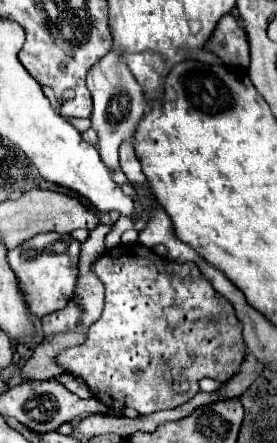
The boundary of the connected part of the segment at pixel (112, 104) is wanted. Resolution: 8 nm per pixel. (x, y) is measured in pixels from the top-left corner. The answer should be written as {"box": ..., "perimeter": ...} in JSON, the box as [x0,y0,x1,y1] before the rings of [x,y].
{"box":[88,50,148,168],"perimeter":[[[110,50],[100,62],[96,62],[90,68],[88,90],[92,92],[94,98],[94,112],[90,120],[92,128],[98,132],[98,152],[108,168],[118,168],[118,146],[126,138],[132,138],[136,124],[140,122],[144,110],[148,108],[144,92],[136,82],[136,78],[132,76],[132,72],[128,70],[124,58],[116,50]]]}

